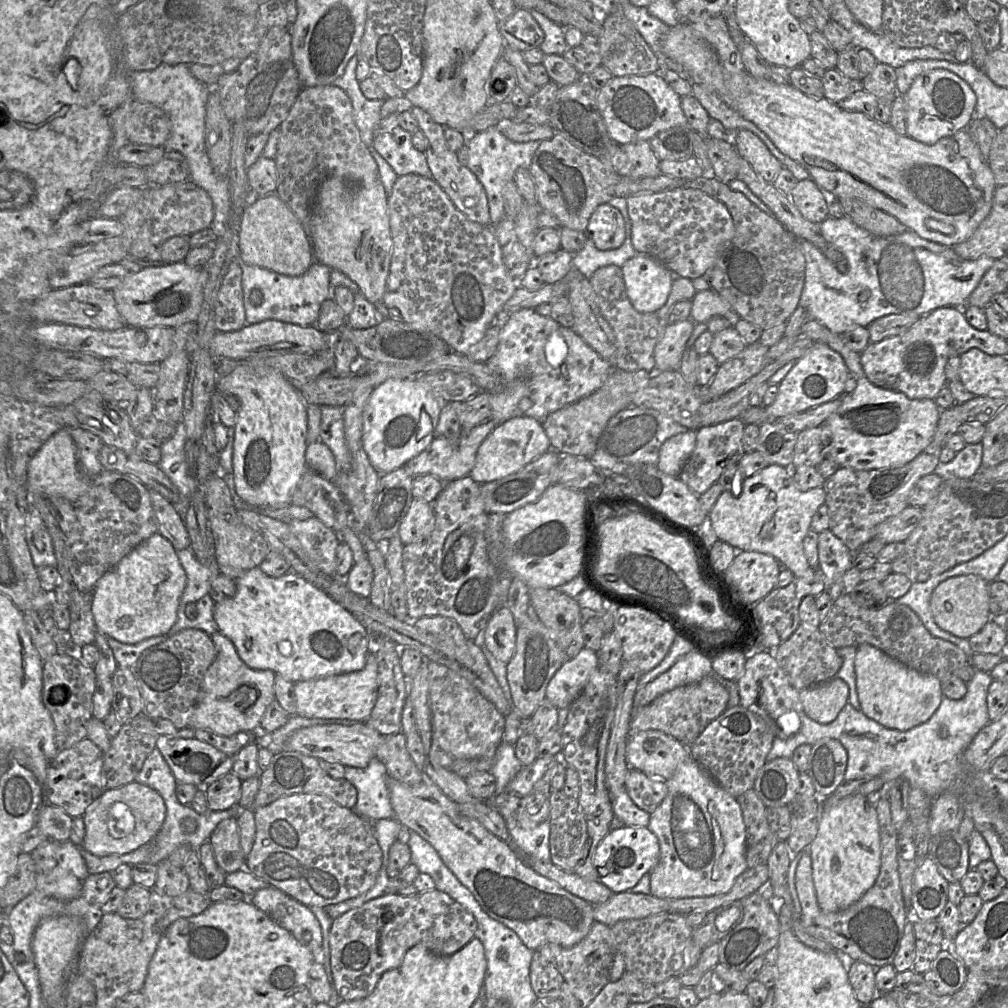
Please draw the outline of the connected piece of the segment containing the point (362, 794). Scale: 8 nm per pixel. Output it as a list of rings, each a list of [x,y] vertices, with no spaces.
[[[377,757],[365,768],[346,766],[345,778],[357,789],[354,811],[358,815],[370,822],[395,817],[388,787],[388,770]]]

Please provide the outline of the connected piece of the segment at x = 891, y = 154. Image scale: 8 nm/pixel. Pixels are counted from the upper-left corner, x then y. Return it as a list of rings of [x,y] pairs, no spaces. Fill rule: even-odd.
[[[683,21],[669,28],[661,41],[661,53],[681,65],[691,82],[712,91],[743,118],[754,123],[783,154],[800,163],[829,197],[860,199],[892,215],[921,238],[946,246],[969,239],[990,213],[997,185],[988,162],[966,129],[927,145],[898,134],[889,124],[879,123],[862,112],[842,109],[825,97],[808,96],[791,84],[777,84],[747,72],[729,74],[715,51]]]

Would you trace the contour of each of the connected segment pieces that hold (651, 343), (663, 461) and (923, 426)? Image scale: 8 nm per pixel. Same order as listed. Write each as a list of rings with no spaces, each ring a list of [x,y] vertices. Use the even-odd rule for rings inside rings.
[[[608,265],[598,268],[589,278],[589,282],[595,295],[601,315],[608,322],[616,338],[616,350],[608,360],[612,368],[647,372],[656,372],[654,348],[668,325],[668,313],[670,308],[678,301],[692,300],[696,290],[692,280],[685,277],[673,279],[671,290],[664,305],[650,313],[638,312],[631,304],[623,279],[622,269],[616,265]]]
[[[687,430],[667,439],[659,450],[656,467],[663,473],[679,477],[683,465],[696,445],[696,430]]]
[[[807,318],[800,328],[800,337],[809,338],[816,343],[824,343],[838,352],[844,360],[848,370],[857,380],[855,390],[842,396],[841,404],[832,413],[825,424],[832,433],[832,441],[827,453],[827,459],[834,460],[840,467],[857,470],[893,469],[904,466],[920,454],[931,442],[940,417],[941,409],[933,399],[909,399],[904,393],[891,391],[872,384],[863,371],[860,362],[860,353],[849,349],[840,338],[818,321]]]

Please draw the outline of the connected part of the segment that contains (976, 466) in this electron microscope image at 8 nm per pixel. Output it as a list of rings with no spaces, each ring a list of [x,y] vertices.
[[[982,442],[967,444],[948,463],[939,462],[934,474],[942,479],[960,478],[972,479],[982,466],[983,446]]]

